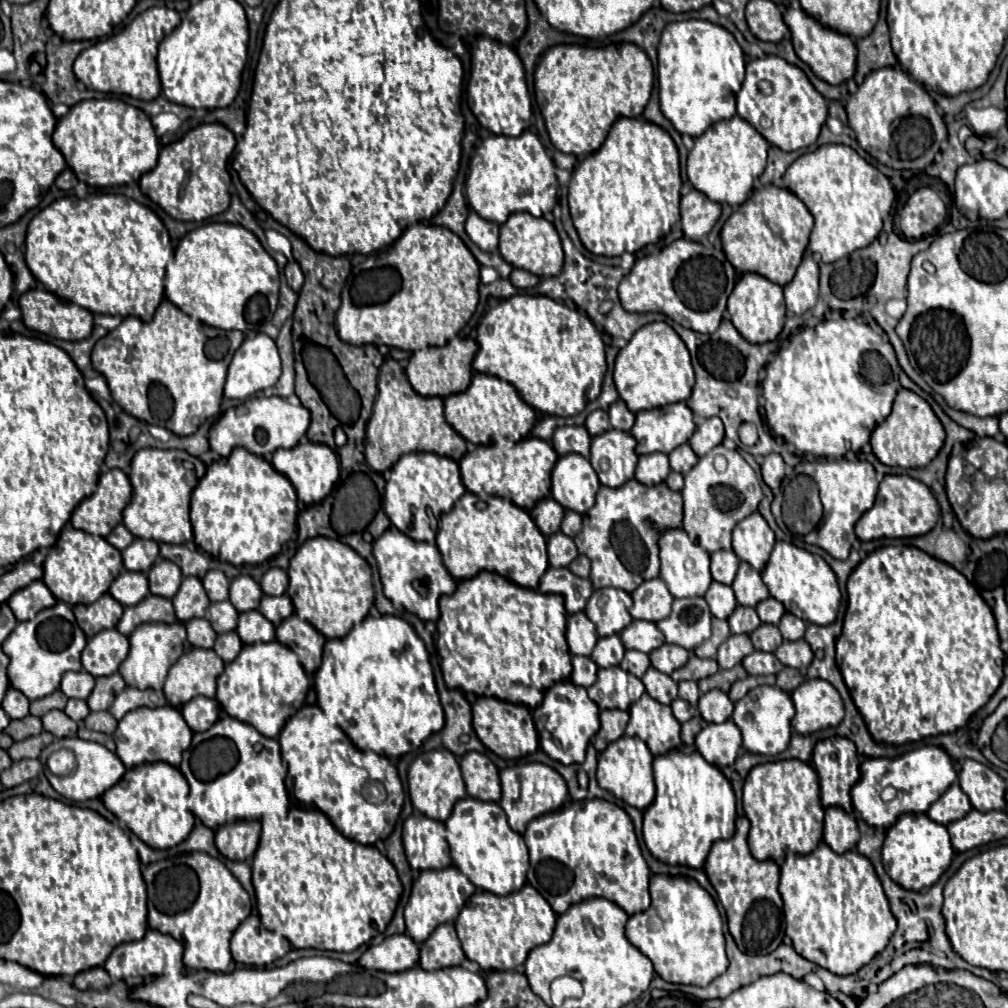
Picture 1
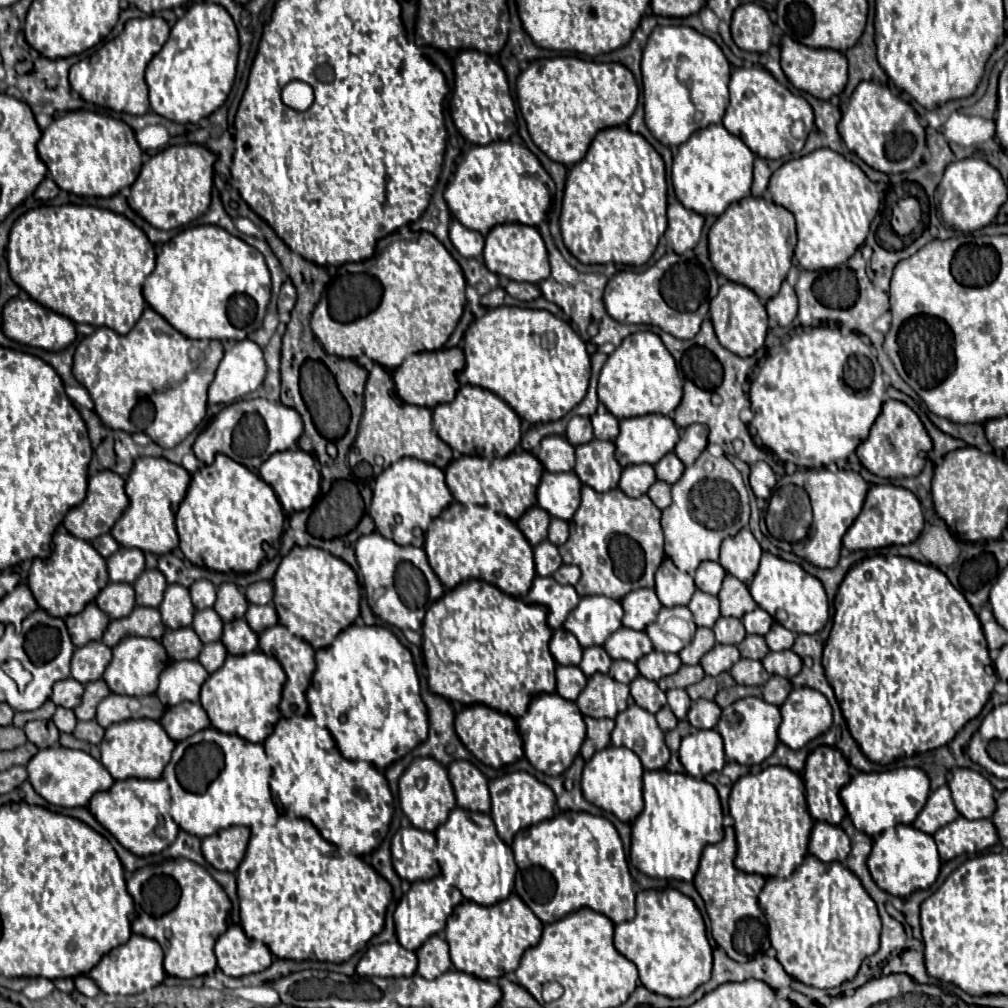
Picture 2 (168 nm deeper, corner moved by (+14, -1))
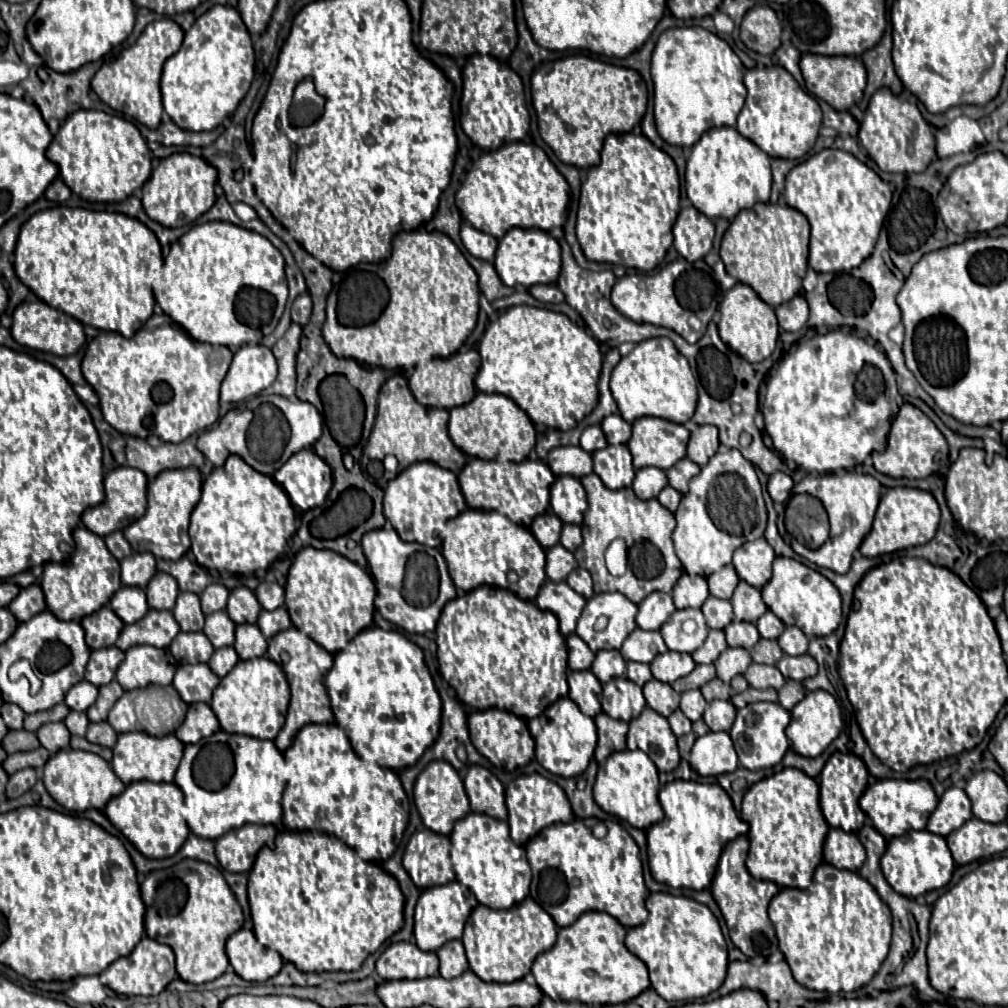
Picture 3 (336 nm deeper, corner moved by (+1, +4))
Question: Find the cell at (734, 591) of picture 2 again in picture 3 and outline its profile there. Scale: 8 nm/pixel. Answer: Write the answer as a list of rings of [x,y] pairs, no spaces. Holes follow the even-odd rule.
[[[739,581],[735,589],[731,597],[731,605],[735,611],[735,621],[757,623],[757,619],[767,611],[767,605],[761,599],[761,591],[743,581]]]

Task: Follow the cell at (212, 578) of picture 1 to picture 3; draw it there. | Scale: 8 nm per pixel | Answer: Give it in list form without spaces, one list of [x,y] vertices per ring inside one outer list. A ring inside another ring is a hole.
[[[211,585],[199,597],[201,597],[201,609],[203,609],[203,613],[211,615],[211,613],[217,613],[217,611],[225,611],[229,591],[223,585]]]

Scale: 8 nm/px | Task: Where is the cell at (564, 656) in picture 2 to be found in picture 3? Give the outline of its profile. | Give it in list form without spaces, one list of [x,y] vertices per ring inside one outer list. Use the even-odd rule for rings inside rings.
[[[575,633],[567,637],[567,649],[569,649],[569,669],[573,671],[587,671],[591,669],[591,663],[595,659],[593,651],[579,639]]]

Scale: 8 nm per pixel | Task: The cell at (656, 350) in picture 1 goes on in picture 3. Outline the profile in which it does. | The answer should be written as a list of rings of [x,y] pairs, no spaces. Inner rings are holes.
[[[667,337],[645,339],[637,343],[629,355],[621,357],[611,373],[611,393],[621,417],[629,423],[641,417],[661,417],[683,425],[693,417],[697,407],[697,379],[687,359]]]

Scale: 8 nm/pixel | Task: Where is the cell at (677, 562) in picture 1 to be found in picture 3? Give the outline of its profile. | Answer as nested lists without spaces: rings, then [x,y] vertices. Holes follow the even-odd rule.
[[[687,573],[679,577],[679,583],[673,589],[673,601],[677,609],[687,609],[687,607],[701,609],[707,597],[709,597],[707,581],[703,577],[689,577]]]

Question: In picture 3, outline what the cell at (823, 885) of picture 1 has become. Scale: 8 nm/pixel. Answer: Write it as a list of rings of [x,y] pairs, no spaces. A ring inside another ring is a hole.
[[[829,863],[819,865],[809,889],[781,889],[769,905],[769,919],[775,927],[779,949],[785,955],[795,981],[811,991],[837,993],[865,987],[879,971],[891,945],[891,913],[871,883],[853,871],[843,871]]]

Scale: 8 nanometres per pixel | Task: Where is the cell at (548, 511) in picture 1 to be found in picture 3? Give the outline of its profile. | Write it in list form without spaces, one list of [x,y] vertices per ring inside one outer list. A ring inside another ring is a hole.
[[[547,511],[547,513],[539,515],[539,517],[535,517],[535,521],[531,523],[529,529],[531,529],[533,537],[541,543],[541,547],[549,549],[549,547],[553,547],[553,545],[559,543],[561,527],[563,527],[561,519],[555,513]]]

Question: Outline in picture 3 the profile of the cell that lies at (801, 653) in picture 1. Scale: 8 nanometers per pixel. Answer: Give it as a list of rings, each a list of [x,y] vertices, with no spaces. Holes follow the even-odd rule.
[[[783,655],[783,659],[777,663],[777,669],[785,679],[803,681],[817,673],[817,663],[815,659],[811,659],[811,655],[799,655],[799,657]]]

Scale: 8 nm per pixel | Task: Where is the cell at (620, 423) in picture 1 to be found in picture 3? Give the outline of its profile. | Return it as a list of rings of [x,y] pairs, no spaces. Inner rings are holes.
[[[621,415],[605,417],[601,423],[601,429],[609,445],[625,445],[631,439],[631,423],[627,423]]]

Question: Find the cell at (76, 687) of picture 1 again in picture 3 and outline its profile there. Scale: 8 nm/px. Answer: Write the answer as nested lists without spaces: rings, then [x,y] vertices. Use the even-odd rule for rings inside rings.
[[[81,681],[65,697],[65,705],[73,711],[87,711],[97,699],[97,687],[91,687],[91,683]]]

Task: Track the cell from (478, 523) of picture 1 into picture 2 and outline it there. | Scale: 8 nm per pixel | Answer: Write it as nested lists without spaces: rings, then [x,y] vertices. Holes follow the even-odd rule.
[[[452,502],[438,520],[432,520],[426,532],[424,550],[432,570],[446,588],[478,578],[502,588],[506,594],[522,598],[536,576],[533,548],[528,540],[506,514],[494,512],[488,506],[468,508],[460,502]]]

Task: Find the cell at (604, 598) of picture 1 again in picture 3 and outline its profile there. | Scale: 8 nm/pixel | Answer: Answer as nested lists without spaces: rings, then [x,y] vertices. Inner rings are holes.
[[[599,593],[587,599],[587,605],[577,621],[575,633],[591,647],[591,651],[603,651],[603,649],[621,649],[625,637],[637,627],[635,623],[637,605],[631,603],[621,593]]]

